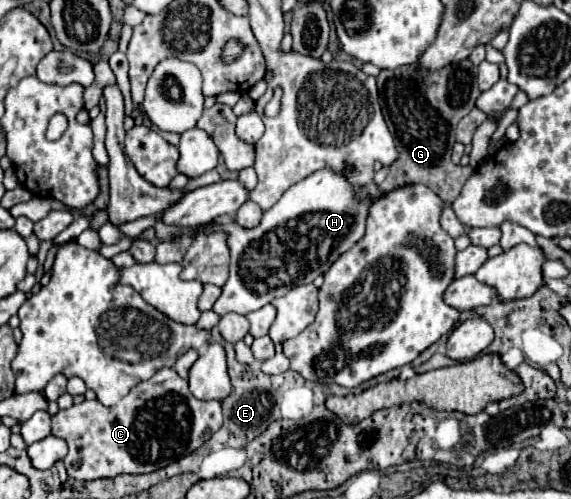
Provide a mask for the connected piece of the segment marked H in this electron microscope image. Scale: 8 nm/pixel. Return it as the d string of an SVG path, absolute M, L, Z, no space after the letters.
M322 169L292 185L272 209L264 211L264 219L258 227L244 229L238 223L206 227L206 233L226 231L232 251L230 277L212 309L220 317L226 313L248 315L272 299L286 295L292 287L308 285L318 275L324 275L330 265L364 235L372 201L356 203L354 191L356 187L350 185L344 175Z

